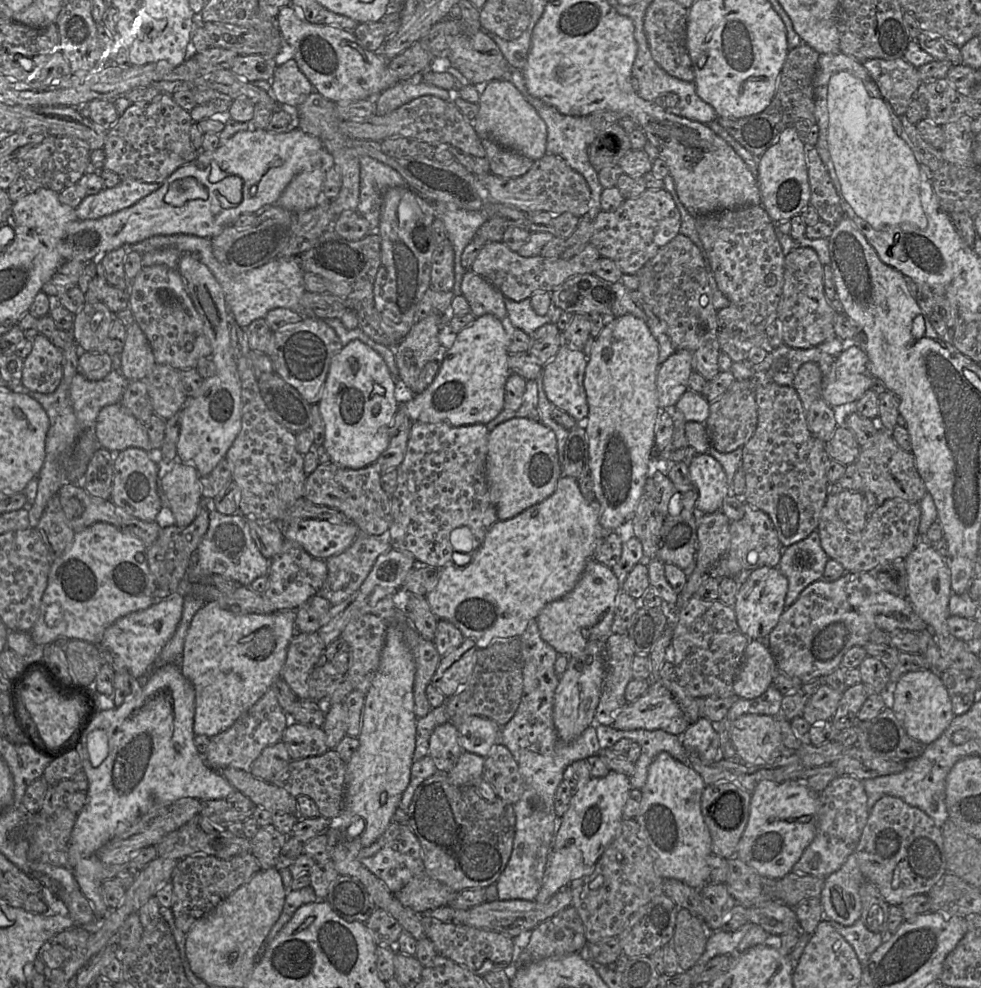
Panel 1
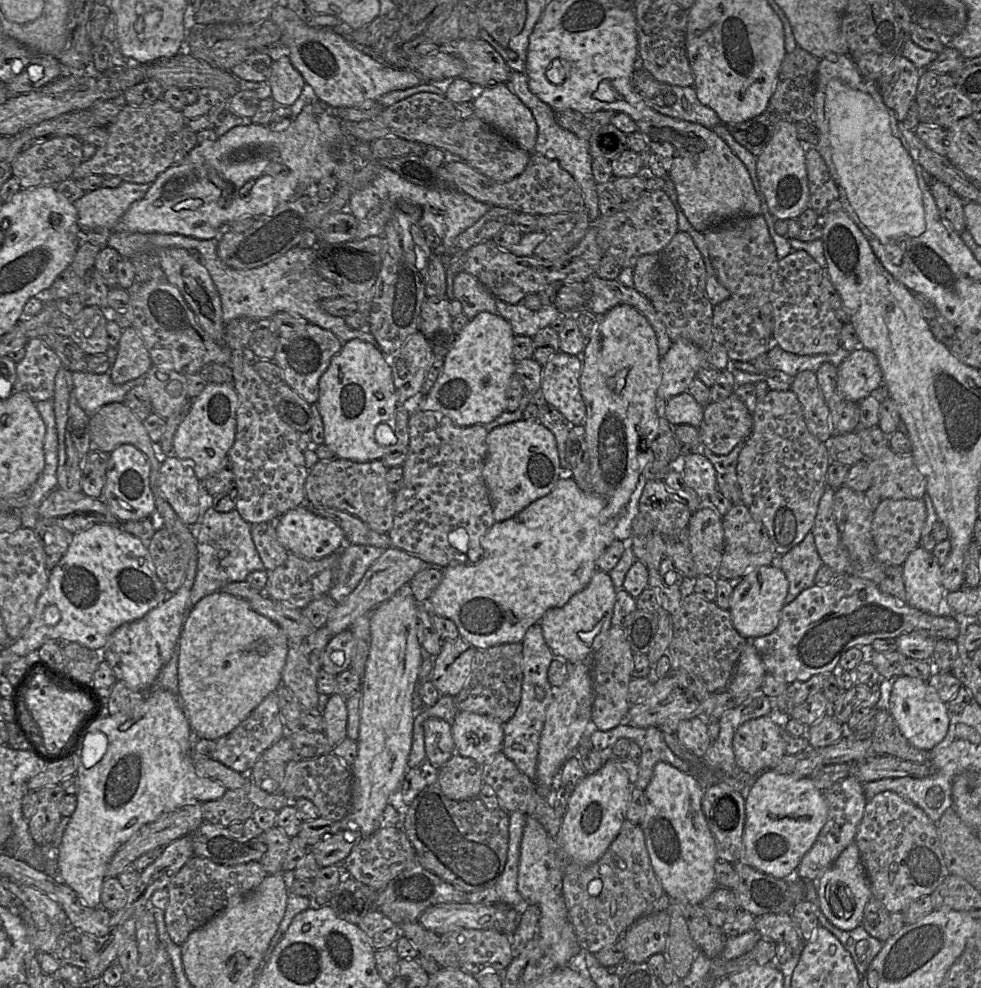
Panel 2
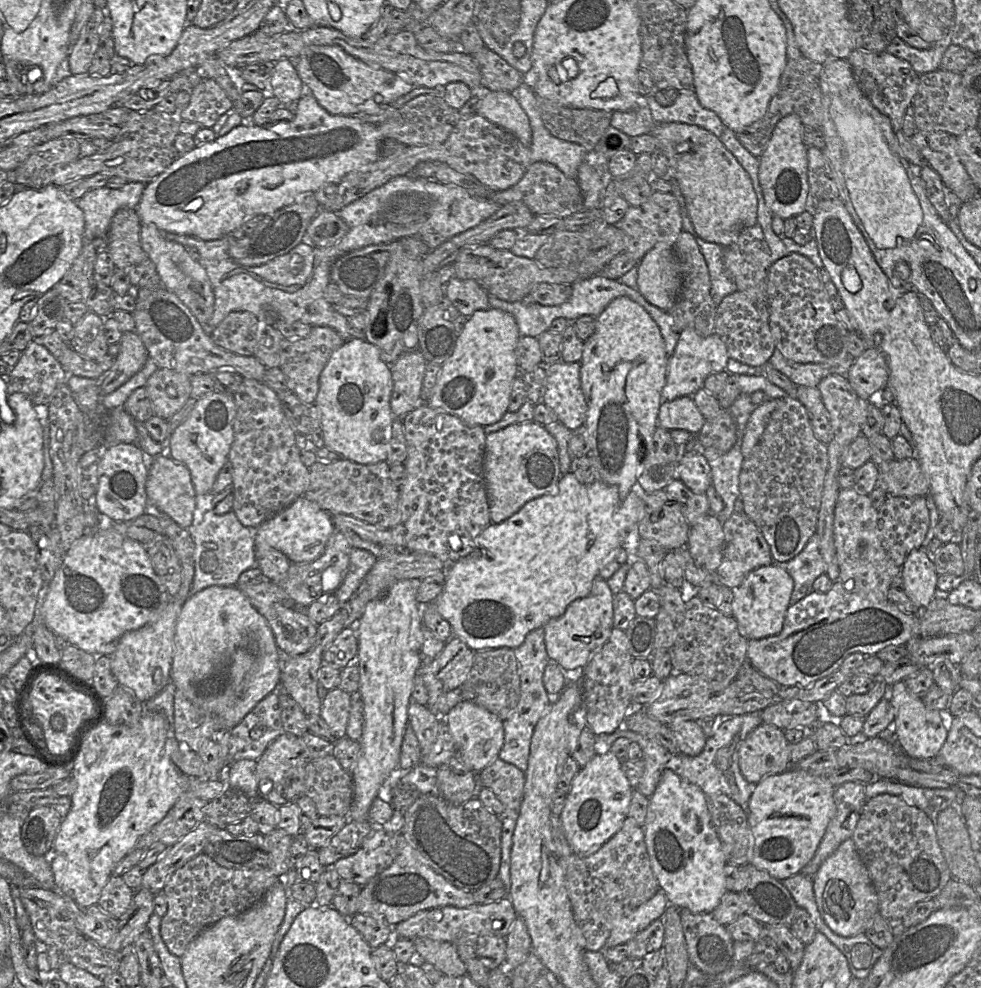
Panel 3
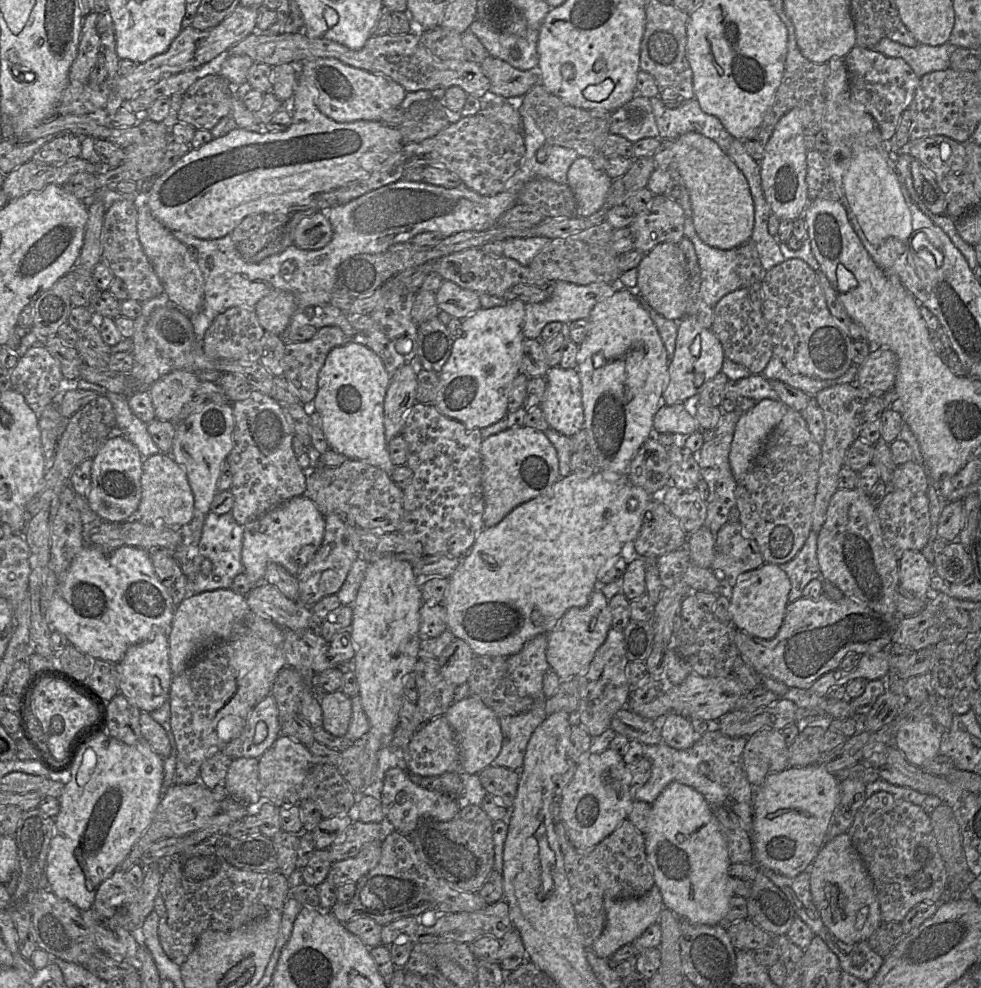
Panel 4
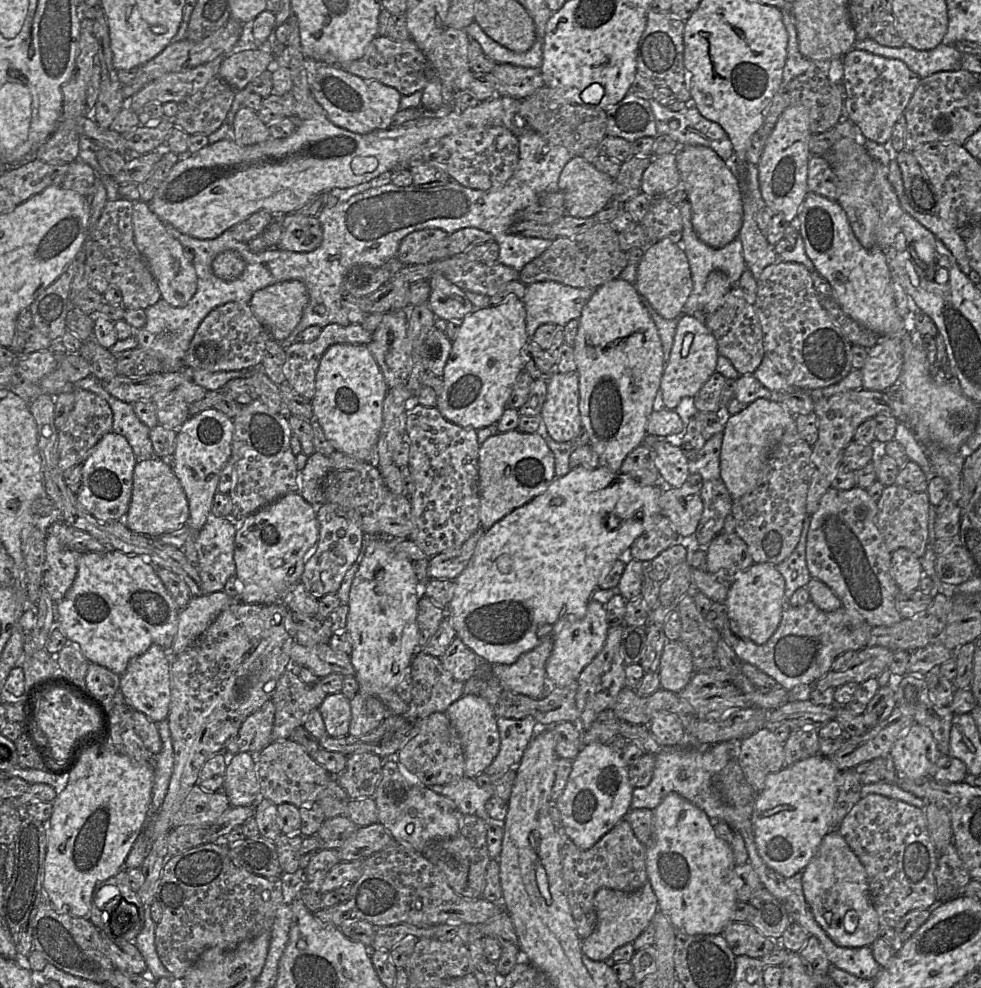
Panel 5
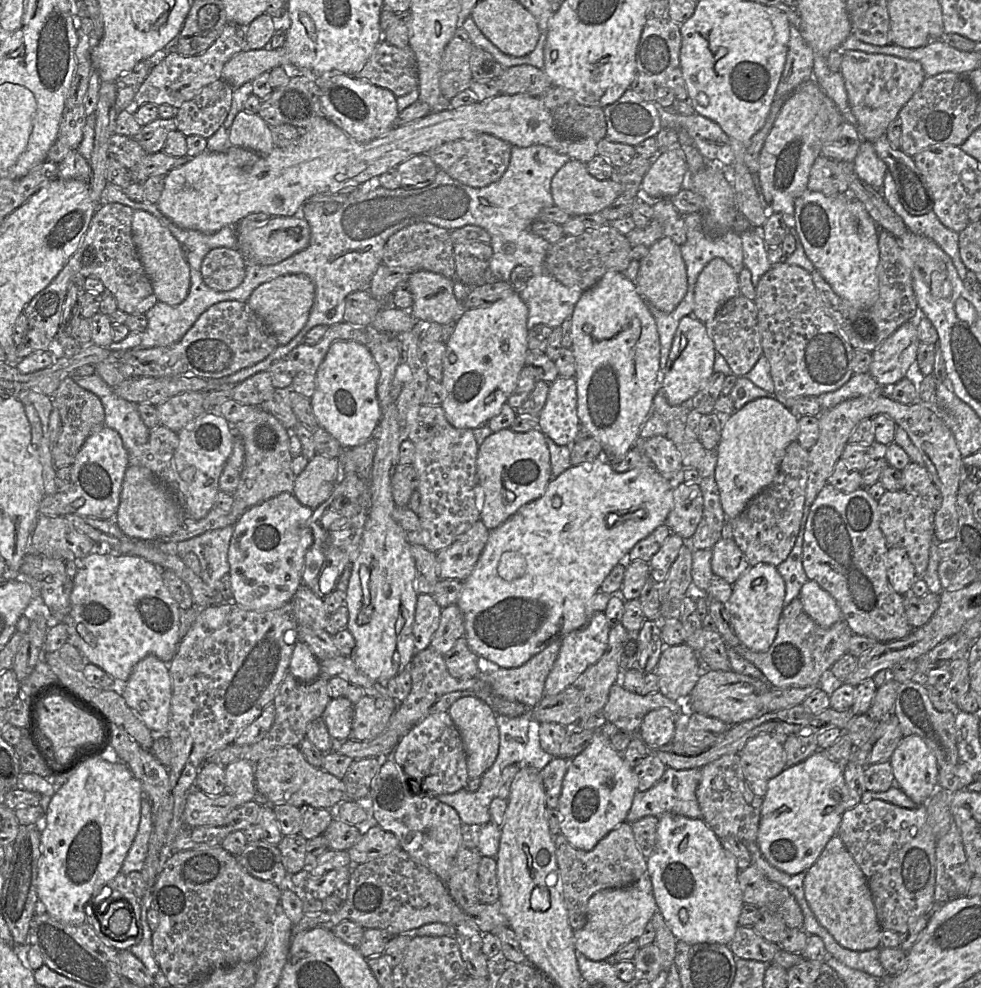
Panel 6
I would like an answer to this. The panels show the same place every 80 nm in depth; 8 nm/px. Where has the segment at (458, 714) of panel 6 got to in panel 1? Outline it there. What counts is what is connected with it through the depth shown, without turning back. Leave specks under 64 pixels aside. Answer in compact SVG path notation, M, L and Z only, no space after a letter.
M469 716L463 720L458 730L459 743L463 751L486 758L498 743L501 727L491 719Z

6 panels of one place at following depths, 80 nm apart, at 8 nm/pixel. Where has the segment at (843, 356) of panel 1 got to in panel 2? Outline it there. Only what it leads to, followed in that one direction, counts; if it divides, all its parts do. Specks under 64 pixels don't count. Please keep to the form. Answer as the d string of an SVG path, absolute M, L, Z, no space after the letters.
M866 348L849 352L837 368L837 390L849 401L859 403L883 382L878 359Z

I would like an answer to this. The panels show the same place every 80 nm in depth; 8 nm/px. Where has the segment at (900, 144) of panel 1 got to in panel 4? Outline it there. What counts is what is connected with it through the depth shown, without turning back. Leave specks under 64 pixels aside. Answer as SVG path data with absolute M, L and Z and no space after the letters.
M853 144L852 157L841 180L841 204L848 204L856 215L859 224L874 245L882 245L887 239L898 239L908 247L912 233L912 215L903 196L894 160L887 161L877 148Z

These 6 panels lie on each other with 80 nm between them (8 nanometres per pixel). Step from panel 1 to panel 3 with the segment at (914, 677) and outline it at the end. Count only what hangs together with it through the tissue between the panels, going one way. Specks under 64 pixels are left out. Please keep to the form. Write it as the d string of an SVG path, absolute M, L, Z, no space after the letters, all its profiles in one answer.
M898 681L890 686L890 701L895 709L893 734L900 750L916 759L937 756L947 738L950 718L947 722L943 711L927 708L920 696L908 690L904 681Z

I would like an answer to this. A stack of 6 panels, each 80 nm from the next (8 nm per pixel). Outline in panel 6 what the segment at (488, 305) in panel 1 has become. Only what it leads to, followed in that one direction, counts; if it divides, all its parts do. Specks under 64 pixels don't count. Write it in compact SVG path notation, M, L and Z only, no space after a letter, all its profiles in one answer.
M417 271L410 275L406 281L413 296L410 314L417 320L436 322L441 325L457 321L465 312L463 302L459 301L453 292L453 280L441 274L430 271Z

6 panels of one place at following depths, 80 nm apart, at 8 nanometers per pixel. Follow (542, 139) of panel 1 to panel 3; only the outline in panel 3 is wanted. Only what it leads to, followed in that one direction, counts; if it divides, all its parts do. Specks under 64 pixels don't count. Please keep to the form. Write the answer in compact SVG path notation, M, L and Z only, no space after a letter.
M486 91L477 104L477 113L530 147L532 129L529 118L511 92Z

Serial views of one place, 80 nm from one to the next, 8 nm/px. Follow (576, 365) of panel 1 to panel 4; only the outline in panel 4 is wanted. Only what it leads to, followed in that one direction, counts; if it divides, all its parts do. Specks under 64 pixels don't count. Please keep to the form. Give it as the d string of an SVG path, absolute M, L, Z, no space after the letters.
M550 367L546 391L540 404L549 427L572 437L584 425L581 381L577 369Z

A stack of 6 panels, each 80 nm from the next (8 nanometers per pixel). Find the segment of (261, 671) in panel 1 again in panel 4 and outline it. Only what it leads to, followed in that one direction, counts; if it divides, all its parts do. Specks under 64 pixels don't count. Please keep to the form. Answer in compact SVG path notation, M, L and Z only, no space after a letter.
M229 589L205 591L193 596L186 596L176 606L169 632L170 667L173 675L185 671L192 661L214 643L226 640L251 610L246 596Z

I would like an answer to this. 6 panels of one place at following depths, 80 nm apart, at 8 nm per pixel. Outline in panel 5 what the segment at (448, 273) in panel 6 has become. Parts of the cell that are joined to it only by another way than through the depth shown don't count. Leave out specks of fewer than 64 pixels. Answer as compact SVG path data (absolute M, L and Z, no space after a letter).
M440 229L414 231L402 239L396 258L404 265L427 264L448 258L447 236Z

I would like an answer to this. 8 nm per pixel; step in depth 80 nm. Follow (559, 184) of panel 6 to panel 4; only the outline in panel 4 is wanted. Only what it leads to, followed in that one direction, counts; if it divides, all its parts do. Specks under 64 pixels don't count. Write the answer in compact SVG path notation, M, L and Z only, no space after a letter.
M579 156L571 164L567 184L574 193L578 217L586 218L603 207L612 181L605 171L594 167L591 158Z

